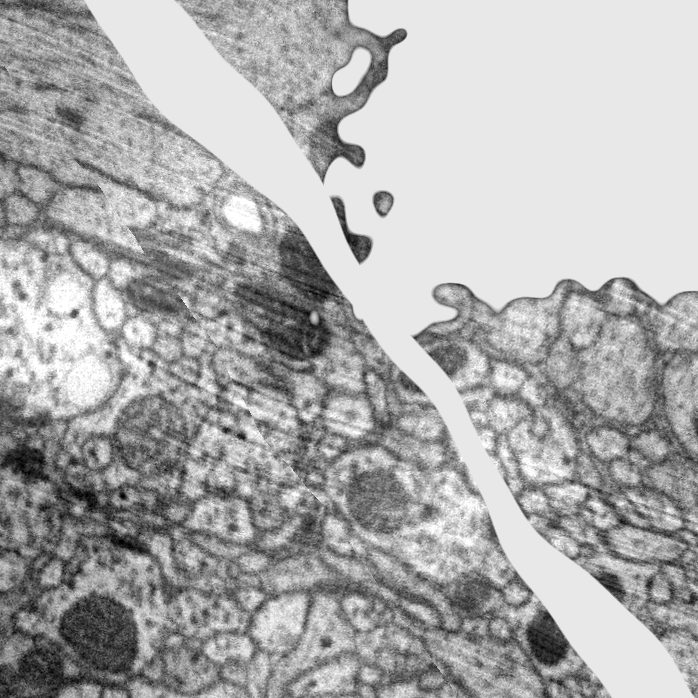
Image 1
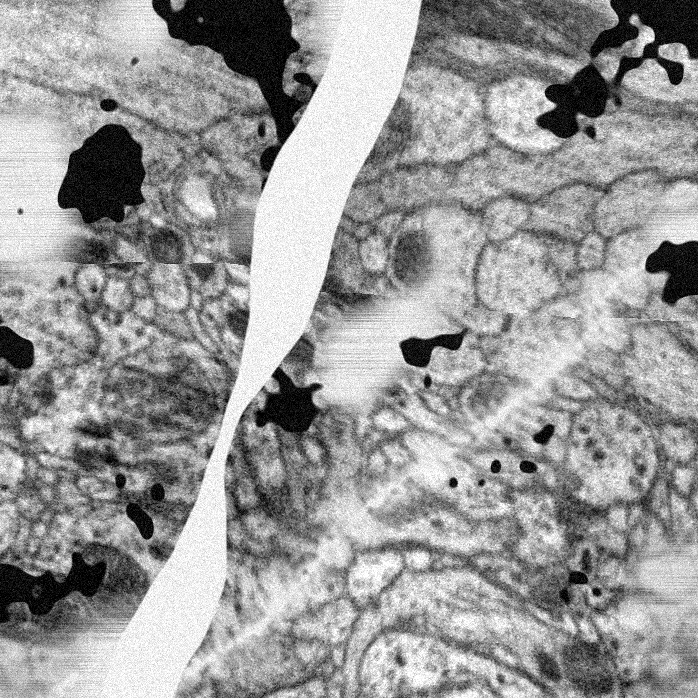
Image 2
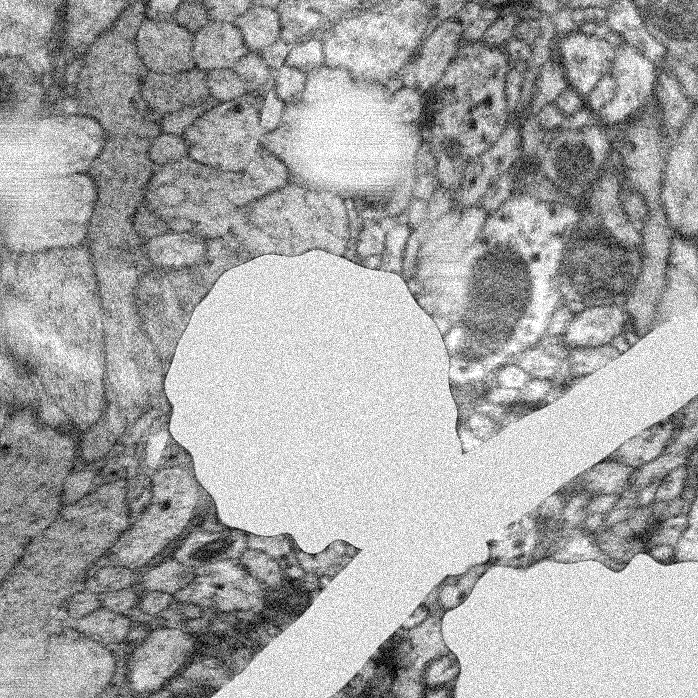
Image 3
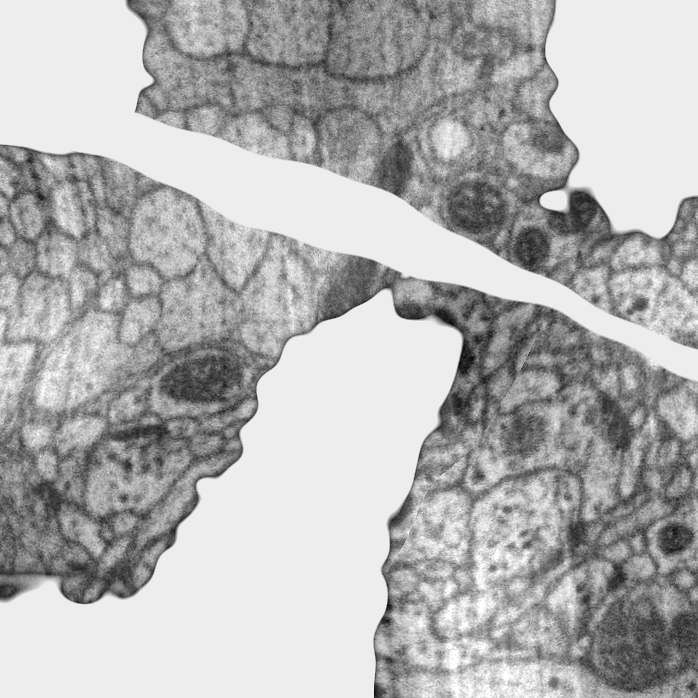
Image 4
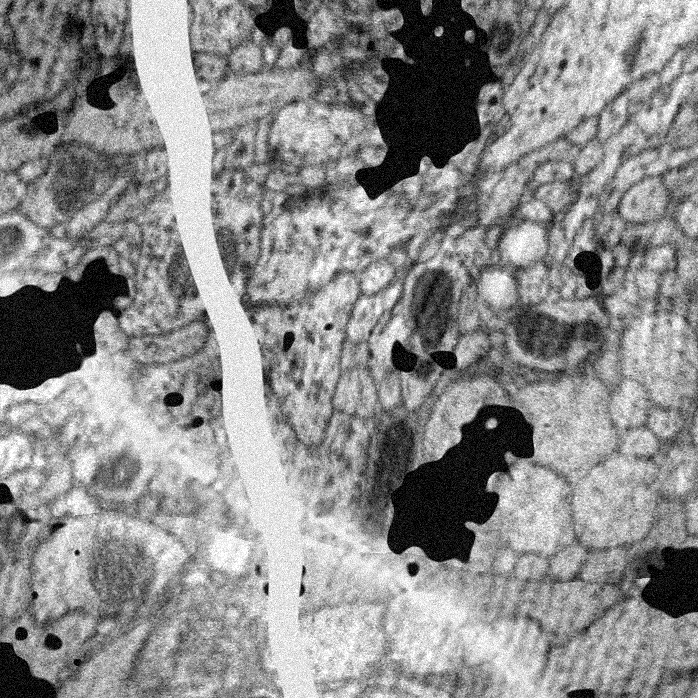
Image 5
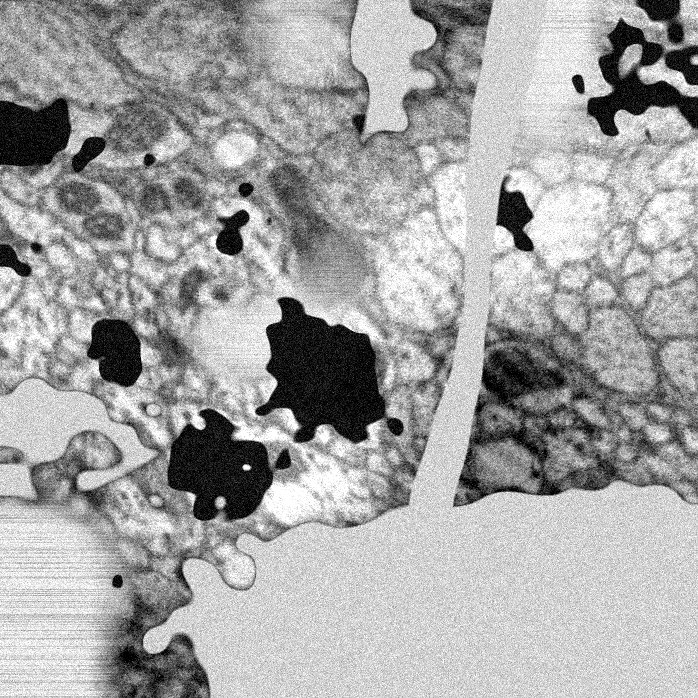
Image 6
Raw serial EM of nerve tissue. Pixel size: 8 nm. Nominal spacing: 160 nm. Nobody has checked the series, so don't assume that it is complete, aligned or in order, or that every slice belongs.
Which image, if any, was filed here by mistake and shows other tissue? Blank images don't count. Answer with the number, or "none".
none

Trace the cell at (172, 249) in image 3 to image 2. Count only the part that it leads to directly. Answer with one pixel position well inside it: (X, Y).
(374, 252)

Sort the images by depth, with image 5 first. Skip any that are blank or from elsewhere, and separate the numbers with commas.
5, 6, 4, 3, 2, 1

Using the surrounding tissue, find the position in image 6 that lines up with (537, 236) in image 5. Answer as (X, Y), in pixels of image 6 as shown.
(522, 467)

